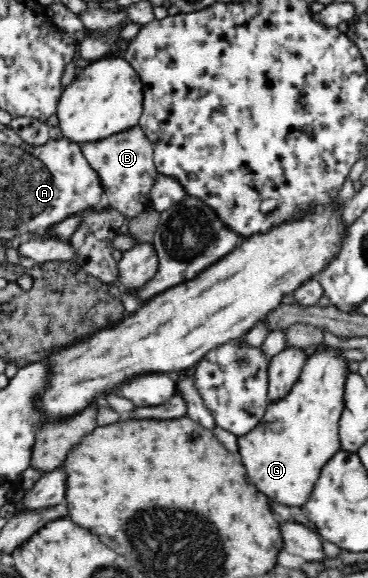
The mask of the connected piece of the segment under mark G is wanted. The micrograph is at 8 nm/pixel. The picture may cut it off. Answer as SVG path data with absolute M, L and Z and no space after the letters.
M316 354L307 358L298 383L290 393L276 403L270 403L266 415L250 434L238 438L240 454L246 468L248 481L272 502L284 507L300 507L304 510L318 489L322 472L334 457L342 451L339 441L339 420L342 411L342 387L346 360L338 354Z

